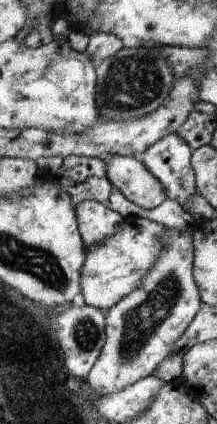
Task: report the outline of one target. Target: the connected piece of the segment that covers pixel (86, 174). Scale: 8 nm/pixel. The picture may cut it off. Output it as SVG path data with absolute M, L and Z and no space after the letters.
M71 155L56 183L71 196L75 208L85 199L109 205L109 196L116 188L107 174L106 157Z

